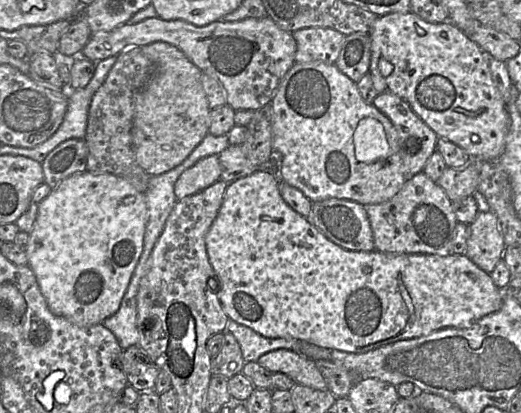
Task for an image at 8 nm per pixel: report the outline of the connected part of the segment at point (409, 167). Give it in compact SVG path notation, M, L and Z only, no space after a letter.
M388 90L380 93L372 104L390 119L397 131L399 156L405 179L408 180L415 174L423 172L427 160L437 150L439 137L413 112L405 100Z

